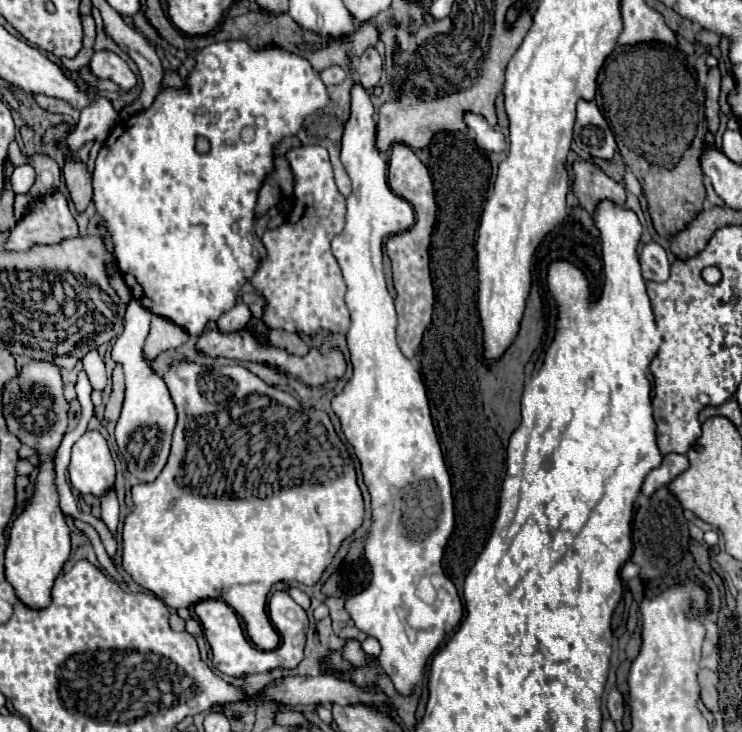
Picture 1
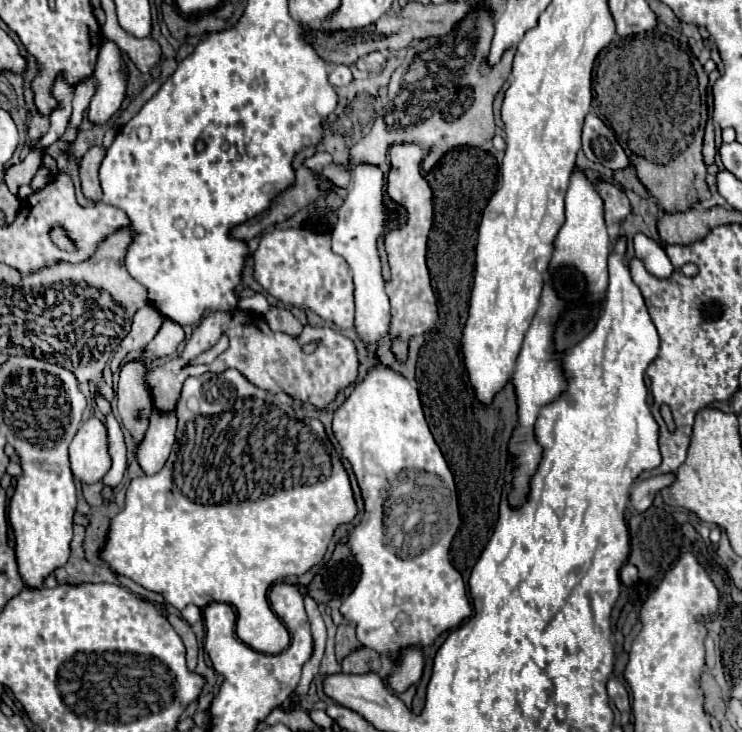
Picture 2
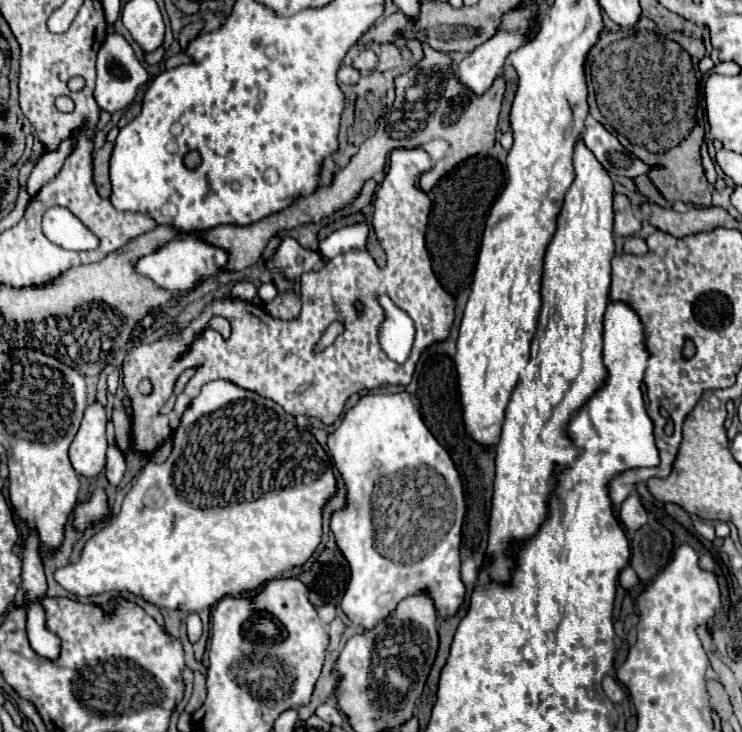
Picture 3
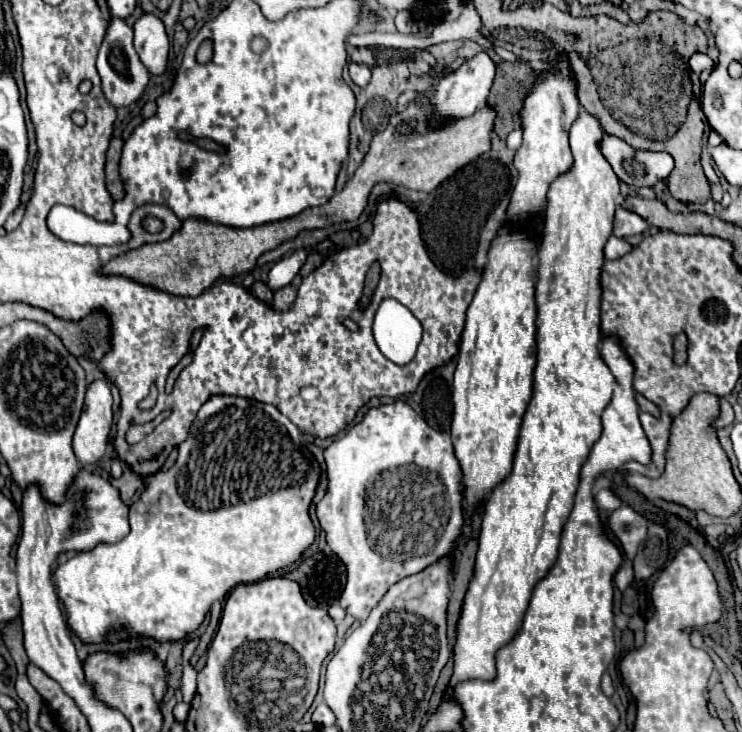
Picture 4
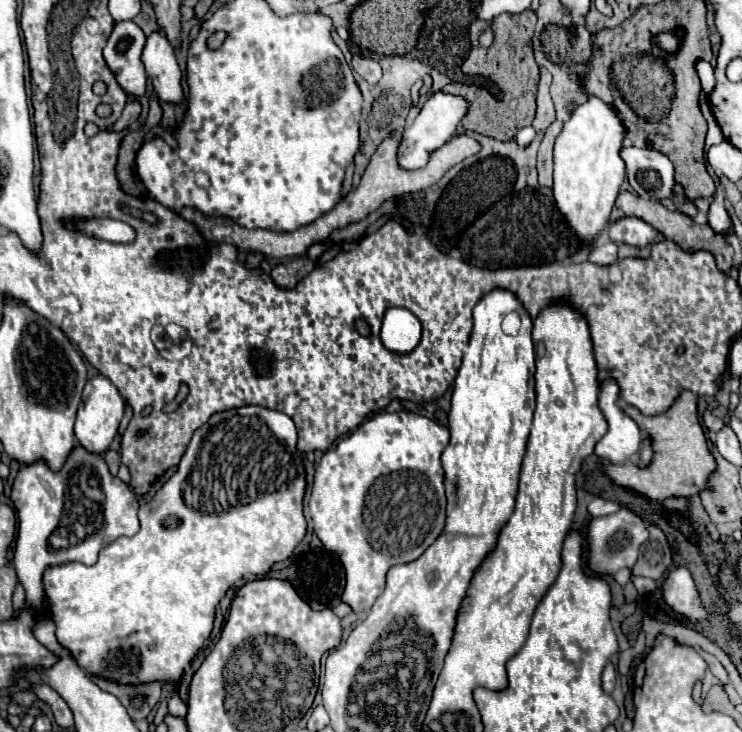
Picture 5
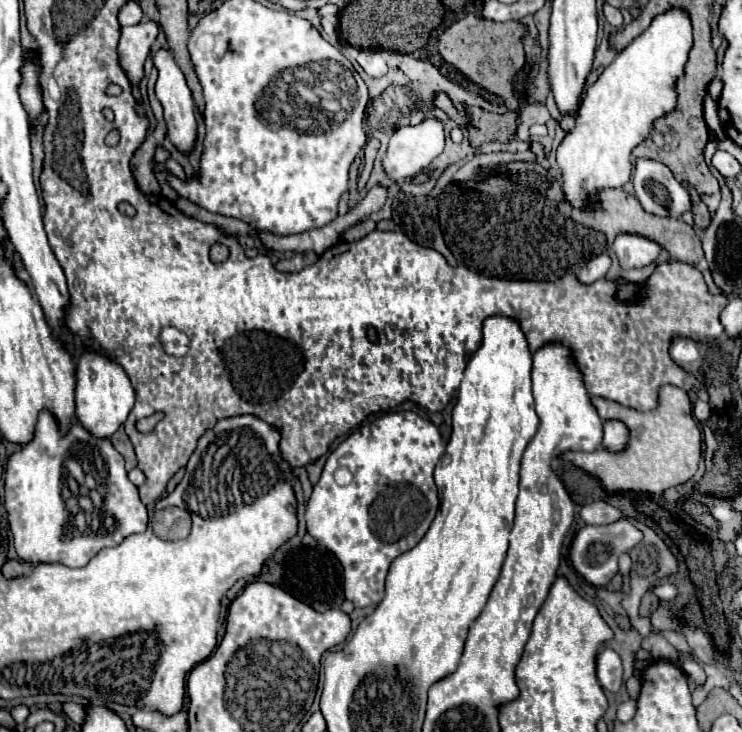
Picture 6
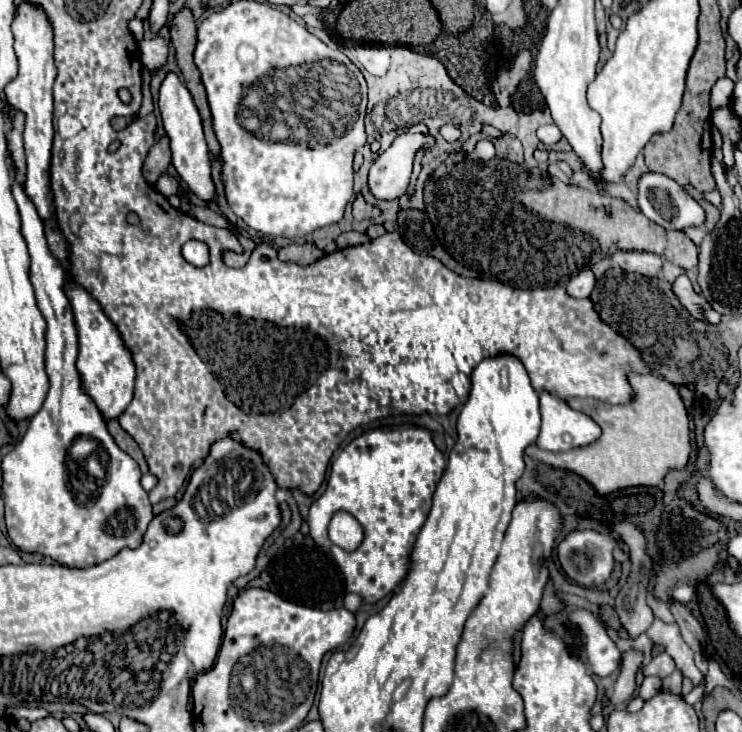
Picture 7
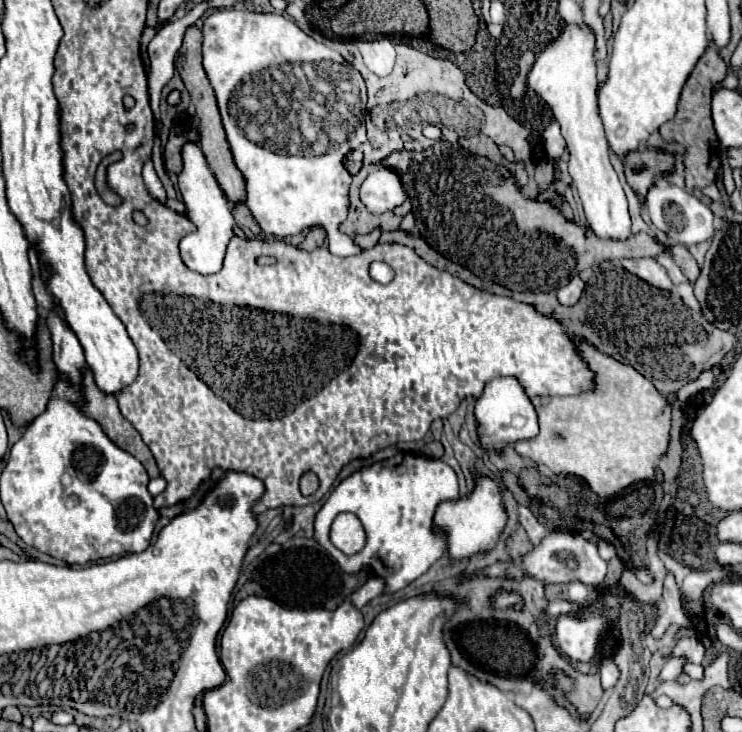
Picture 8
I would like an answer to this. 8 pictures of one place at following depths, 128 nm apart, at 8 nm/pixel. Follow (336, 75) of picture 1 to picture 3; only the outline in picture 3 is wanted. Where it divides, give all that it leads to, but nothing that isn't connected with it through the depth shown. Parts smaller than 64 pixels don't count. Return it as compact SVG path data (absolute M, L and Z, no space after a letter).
M340 66L340 70L338 70L338 82L342 82L342 84L356 84L358 78L360 78L360 74L358 74L356 68L352 68L352 66Z

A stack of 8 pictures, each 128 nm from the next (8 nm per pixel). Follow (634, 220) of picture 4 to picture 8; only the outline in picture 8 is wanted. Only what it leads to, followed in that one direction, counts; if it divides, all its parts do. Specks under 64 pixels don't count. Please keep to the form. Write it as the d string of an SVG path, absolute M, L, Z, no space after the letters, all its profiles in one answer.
M634 258L634 260L620 260L620 264L632 272L634 276L646 280L648 284L654 284L662 290L672 290L672 282L668 272L654 260L654 258Z

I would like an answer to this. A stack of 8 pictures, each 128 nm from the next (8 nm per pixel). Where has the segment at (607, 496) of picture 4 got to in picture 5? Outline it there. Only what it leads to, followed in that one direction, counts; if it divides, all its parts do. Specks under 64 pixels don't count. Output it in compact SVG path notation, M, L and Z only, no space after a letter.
M596 496L590 504L588 504L588 512L598 518L598 516L606 516L606 514L612 514L616 512L620 506L618 504L610 504L610 500L602 500L600 496Z

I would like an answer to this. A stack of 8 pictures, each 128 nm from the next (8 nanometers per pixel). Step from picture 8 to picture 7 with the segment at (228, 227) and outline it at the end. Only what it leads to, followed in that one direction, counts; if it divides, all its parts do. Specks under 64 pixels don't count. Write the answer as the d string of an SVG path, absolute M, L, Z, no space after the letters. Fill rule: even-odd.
M168 72L162 86L160 86L160 98L158 98L158 108L162 116L164 130L170 138L170 148L172 148L172 164L182 178L182 182L200 198L204 200L214 200L214 184L210 178L210 158L208 158L208 146L204 140L202 124L200 124L200 114L196 110L196 104L184 86L182 78L178 72ZM190 240L182 248L182 256L194 266L204 266L208 260L208 248L206 248L206 244L202 244L198 240Z

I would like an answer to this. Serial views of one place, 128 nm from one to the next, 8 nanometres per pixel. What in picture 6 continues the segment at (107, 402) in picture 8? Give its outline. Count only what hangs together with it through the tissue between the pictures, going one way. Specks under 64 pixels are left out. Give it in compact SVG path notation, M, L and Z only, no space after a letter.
M122 426L114 432L114 436L110 438L110 442L112 442L112 446L124 456L124 464L126 464L126 468L128 468L128 470L130 470L130 468L136 468L134 448L132 448L132 444L130 444L130 440L128 440L128 436L126 436L126 432L124 432Z

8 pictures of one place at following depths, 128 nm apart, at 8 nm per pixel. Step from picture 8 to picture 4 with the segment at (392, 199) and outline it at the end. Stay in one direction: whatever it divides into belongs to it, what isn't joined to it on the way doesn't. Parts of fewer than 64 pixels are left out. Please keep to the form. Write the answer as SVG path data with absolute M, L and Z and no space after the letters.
M478 52L476 56L472 56L470 60L466 60L460 68L452 70L450 74L446 74L434 94L434 124L438 124L444 118L454 118L454 116L472 116L488 98L492 82L494 82L494 74L496 74L496 62L488 56L488 52Z

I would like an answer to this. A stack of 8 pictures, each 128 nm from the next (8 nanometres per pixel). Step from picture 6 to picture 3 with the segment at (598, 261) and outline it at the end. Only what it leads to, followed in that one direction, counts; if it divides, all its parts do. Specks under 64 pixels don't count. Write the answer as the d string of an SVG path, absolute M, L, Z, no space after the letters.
M630 236L630 238L626 238L624 252L642 256L642 254L648 254L648 252L650 252L650 248L648 248L648 244L646 244L646 240L644 240L644 238L640 238L640 236Z

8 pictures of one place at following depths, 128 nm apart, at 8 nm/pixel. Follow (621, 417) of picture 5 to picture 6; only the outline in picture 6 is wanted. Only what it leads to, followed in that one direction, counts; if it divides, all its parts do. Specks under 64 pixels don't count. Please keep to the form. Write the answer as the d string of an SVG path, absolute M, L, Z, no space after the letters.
M604 420L602 448L608 452L622 452L628 446L628 426L620 420Z

